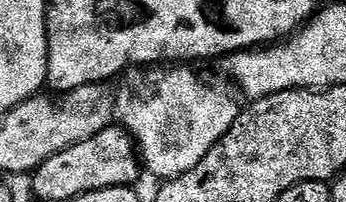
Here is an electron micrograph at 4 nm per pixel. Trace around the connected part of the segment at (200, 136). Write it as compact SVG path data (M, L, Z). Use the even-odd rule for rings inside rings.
M183 64L176 65L174 68L147 68L147 69L144 69L142 73L140 73L140 74L143 74L140 76L140 78L135 78L131 82L132 88L135 89L135 99L133 99L132 102L128 104L127 111L124 112L123 114L124 123L122 123L122 125L125 127L125 130L127 134L129 135L132 143L134 143L134 145L137 147L137 154L138 154L138 157L141 159L142 169L146 171L146 173L148 170L148 172L151 173L153 177L159 178L158 180L170 180L172 178L180 178L180 176L182 176L185 172L189 172L193 168L197 168L197 164L201 164L201 160L205 160L205 156L209 152L209 148L213 148L213 144L217 144L217 140L221 140L221 136L225 136L225 132L229 132L229 128L233 128L233 124L235 123L235 121L238 120L239 115L241 113L241 106L238 106L238 104L235 103L234 100L231 99L230 96L227 95L225 91L218 90L217 87L210 86L210 84L207 82L202 82L202 80L199 79L198 76L195 75L194 72L191 70L194 70L194 69L188 68L186 65L183 65Z

